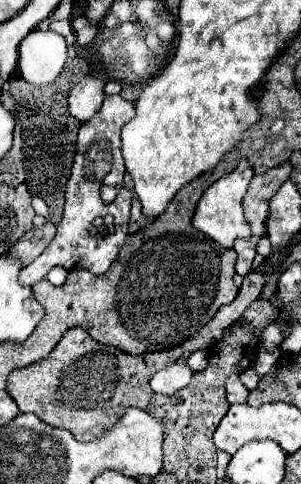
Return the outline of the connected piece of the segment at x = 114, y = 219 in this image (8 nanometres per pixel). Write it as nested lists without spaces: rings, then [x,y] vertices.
[[[105,96],[101,110],[85,124],[81,124],[79,128],[79,136],[77,136],[77,154],[75,154],[75,162],[73,162],[73,170],[67,182],[67,190],[65,190],[65,212],[63,212],[63,220],[57,226],[57,234],[53,238],[53,242],[45,248],[45,252],[29,266],[25,266],[19,272],[19,284],[23,286],[33,286],[39,280],[43,280],[47,276],[47,272],[55,266],[61,266],[65,270],[89,270],[93,274],[103,274],[107,272],[107,268],[111,266],[111,262],[115,260],[115,256],[119,254],[125,236],[127,236],[127,224],[129,224],[129,210],[131,210],[131,202],[133,202],[133,194],[127,188],[119,190],[119,196],[111,202],[105,204],[101,200],[101,186],[121,186],[123,184],[123,174],[125,174],[125,162],[123,162],[123,154],[121,154],[121,128],[135,116],[135,104],[127,102],[121,96]]]

